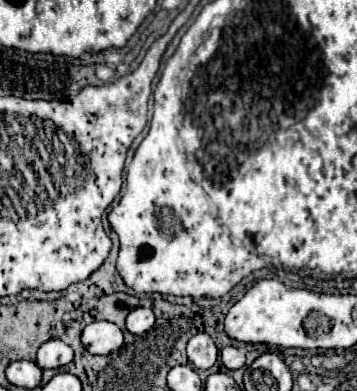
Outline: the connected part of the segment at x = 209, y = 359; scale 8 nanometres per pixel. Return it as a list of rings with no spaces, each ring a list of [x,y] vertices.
[[[197,333],[187,343],[187,357],[197,369],[209,369],[215,365],[219,349],[207,333]]]

